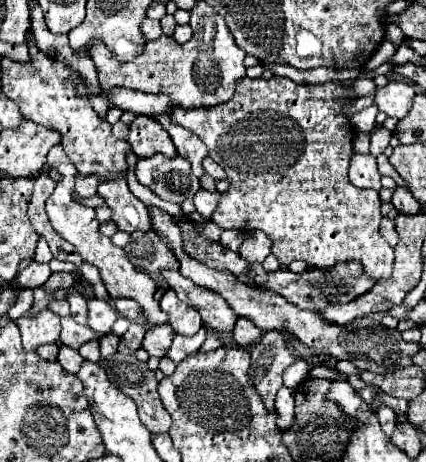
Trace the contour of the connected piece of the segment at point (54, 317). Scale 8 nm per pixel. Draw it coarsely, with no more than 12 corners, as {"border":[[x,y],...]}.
{"border":[[45,309],[16,320],[23,349],[59,339],[59,315]]}

